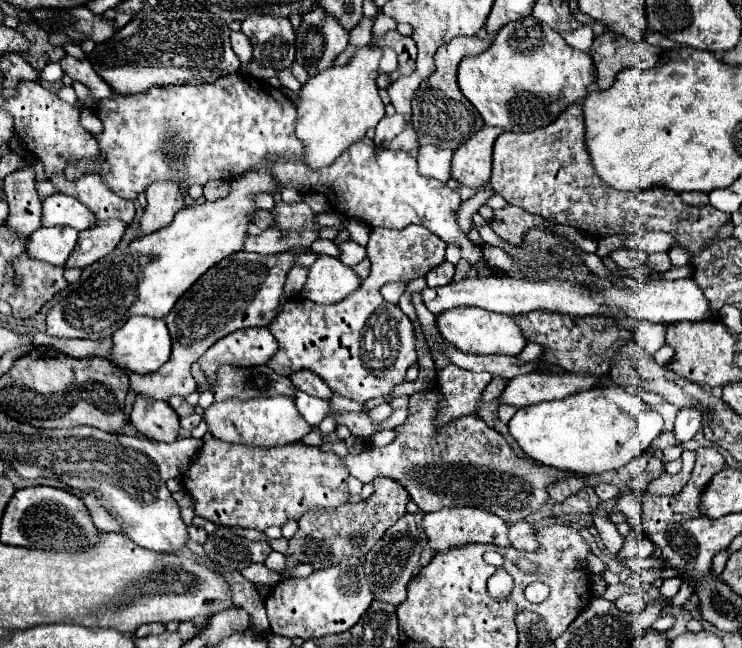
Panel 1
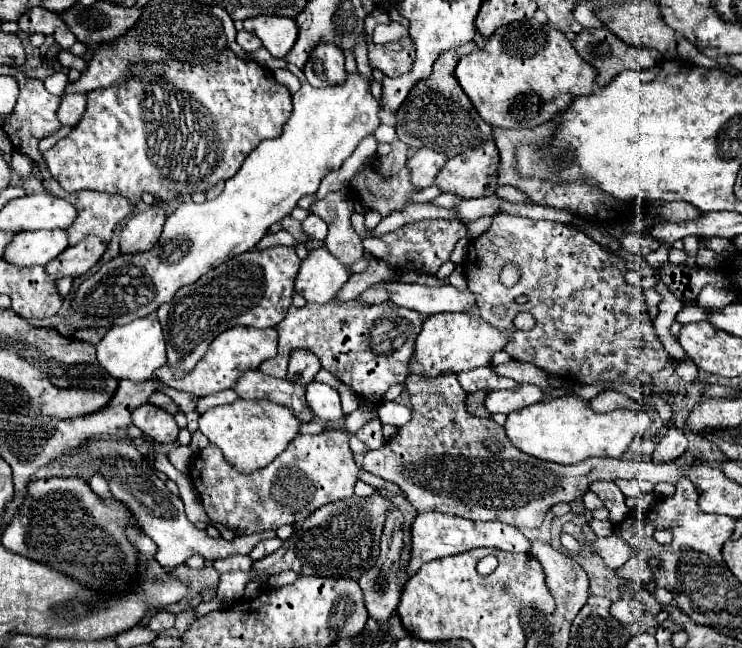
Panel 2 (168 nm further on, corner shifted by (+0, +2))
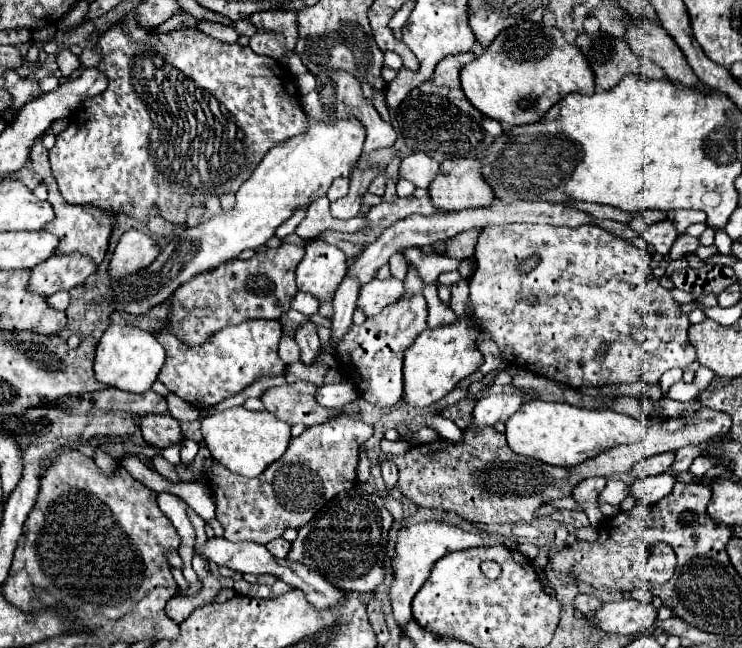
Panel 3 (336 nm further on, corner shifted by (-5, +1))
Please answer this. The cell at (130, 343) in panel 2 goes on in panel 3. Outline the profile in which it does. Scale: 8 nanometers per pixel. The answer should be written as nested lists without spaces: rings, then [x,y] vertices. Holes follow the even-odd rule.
[[[111,324],[97,344],[95,374],[99,382],[105,382],[107,386],[141,394],[153,386],[163,362],[165,362],[165,350],[151,332],[133,326]]]

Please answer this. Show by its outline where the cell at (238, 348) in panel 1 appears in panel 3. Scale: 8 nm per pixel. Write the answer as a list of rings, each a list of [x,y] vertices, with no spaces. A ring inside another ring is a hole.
[[[249,320],[239,326],[227,326],[225,330],[213,334],[205,346],[195,348],[177,342],[177,338],[173,338],[167,330],[161,330],[157,340],[167,352],[167,360],[159,372],[161,382],[173,394],[195,406],[215,406],[221,400],[245,390],[261,374],[279,374],[285,370],[285,364],[277,354],[281,322],[273,320]]]

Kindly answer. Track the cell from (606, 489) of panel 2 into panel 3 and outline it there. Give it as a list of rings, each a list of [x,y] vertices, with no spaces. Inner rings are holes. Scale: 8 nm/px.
[[[595,476],[595,478],[587,478],[587,480],[579,482],[577,490],[573,490],[573,498],[589,514],[589,522],[591,522],[593,528],[599,526],[601,514],[599,514],[599,508],[597,508],[597,496],[603,492],[605,484],[607,484],[607,478]]]

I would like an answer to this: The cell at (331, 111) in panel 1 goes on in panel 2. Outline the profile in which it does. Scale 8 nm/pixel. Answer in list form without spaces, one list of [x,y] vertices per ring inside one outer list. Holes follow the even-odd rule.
[[[300,75],[302,87],[298,93],[292,95],[294,109],[290,119],[284,123],[284,133],[276,139],[262,141],[244,161],[240,171],[226,181],[226,187],[220,197],[214,201],[198,203],[182,203],[174,215],[170,215],[164,223],[164,231],[160,241],[152,251],[136,253],[136,255],[118,255],[116,259],[104,263],[96,273],[92,273],[80,287],[78,287],[78,301],[74,301],[74,311],[66,317],[66,321],[56,327],[62,335],[70,337],[70,325],[76,329],[84,327],[114,327],[130,323],[138,317],[146,317],[154,313],[162,303],[172,301],[174,293],[190,283],[196,283],[200,275],[216,269],[224,261],[232,259],[234,255],[246,253],[258,245],[258,241],[266,235],[266,231],[286,215],[290,215],[296,203],[318,191],[322,177],[330,171],[342,167],[342,163],[354,153],[358,143],[370,135],[378,125],[378,109],[380,103],[370,93],[370,83],[360,75],[348,75],[342,85],[326,87],[326,89],[312,89],[306,83],[304,75]]]

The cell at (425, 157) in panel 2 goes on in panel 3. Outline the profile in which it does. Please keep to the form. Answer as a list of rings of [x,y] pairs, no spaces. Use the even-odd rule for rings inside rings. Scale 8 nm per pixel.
[[[413,152],[407,158],[403,158],[399,168],[401,178],[413,182],[417,188],[429,188],[437,172],[439,172],[439,162],[435,162],[431,156],[421,152]]]

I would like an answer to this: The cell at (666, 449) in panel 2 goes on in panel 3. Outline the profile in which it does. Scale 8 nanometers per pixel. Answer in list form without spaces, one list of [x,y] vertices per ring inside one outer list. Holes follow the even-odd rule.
[[[663,452],[663,454],[657,454],[657,456],[651,456],[651,458],[647,458],[647,460],[637,462],[637,464],[631,468],[631,474],[633,474],[635,478],[657,476],[657,474],[667,472],[673,462],[675,462],[675,452]]]

